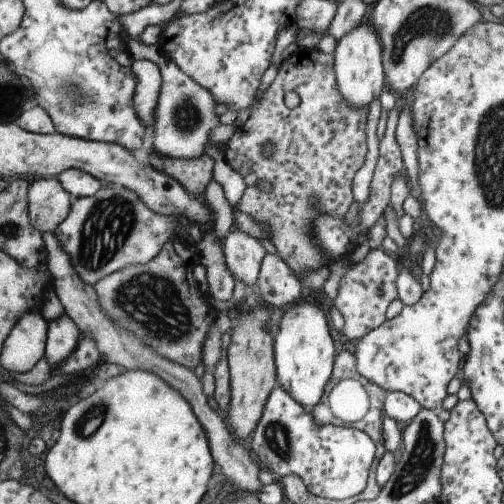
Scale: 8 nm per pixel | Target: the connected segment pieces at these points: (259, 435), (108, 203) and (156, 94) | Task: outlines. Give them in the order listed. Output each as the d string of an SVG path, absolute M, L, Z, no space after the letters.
M282 385L268 399L260 426L253 436L252 448L278 478L301 475L311 494L336 501L360 495L366 490L377 450L372 438L360 430L348 426L316 425L312 411L296 401Z
M120 185L104 186L96 196L76 199L68 220L58 228L58 238L62 248L72 256L74 268L80 276L91 285L96 286L101 280L107 279L115 271L120 272L128 266L152 262L166 247L167 242L175 235L176 226L183 220L176 214L160 214L154 212L142 198L140 192Z
M137 57L134 72L139 80L136 88L136 108L146 126L156 126L156 110L160 106L160 94L164 88L162 68L151 59Z

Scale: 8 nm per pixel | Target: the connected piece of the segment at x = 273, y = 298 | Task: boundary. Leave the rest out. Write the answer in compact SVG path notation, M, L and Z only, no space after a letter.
M268 253L258 285L261 297L276 310L298 304L304 296L304 286L300 278L280 254L278 257Z

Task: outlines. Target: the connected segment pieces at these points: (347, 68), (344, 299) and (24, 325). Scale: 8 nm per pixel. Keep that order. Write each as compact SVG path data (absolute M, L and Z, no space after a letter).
M362 22L354 30L350 30L346 36L337 42L335 57L335 80L339 88L339 94L345 104L353 110L362 111L368 109L374 100L379 100L385 90L385 74L382 67L382 48L376 30L372 24Z
M378 248L371 250L362 262L342 276L340 290L332 300L332 306L342 315L342 332L350 340L358 341L387 320L388 306L397 298L397 265L398 262L390 258L383 248Z
M28 312L12 330L4 346L1 364L12 372L26 374L47 356L50 324L40 312Z

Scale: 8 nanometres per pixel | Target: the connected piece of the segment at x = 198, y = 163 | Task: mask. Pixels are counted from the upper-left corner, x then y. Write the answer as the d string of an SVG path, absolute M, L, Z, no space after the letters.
M152 150L150 162L162 172L179 180L192 196L203 198L216 176L216 160L204 154L200 158L188 160L188 158L170 158L170 156L160 156L156 150Z

